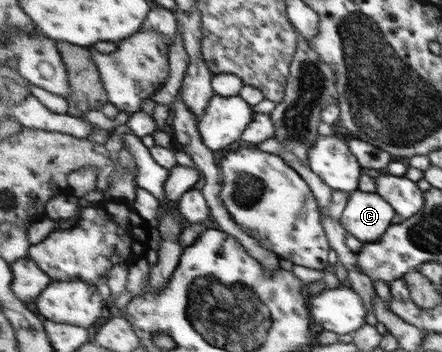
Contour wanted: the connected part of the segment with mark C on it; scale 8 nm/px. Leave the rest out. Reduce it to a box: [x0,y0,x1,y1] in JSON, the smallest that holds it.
[340,191,397,243]

